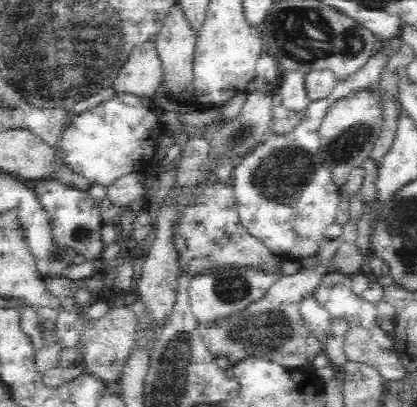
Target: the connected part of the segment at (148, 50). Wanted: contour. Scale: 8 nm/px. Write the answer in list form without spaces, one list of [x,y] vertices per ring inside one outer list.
[[[153,42],[132,48],[126,64],[118,71],[111,83],[116,95],[131,95],[149,99],[156,93],[163,76]]]

